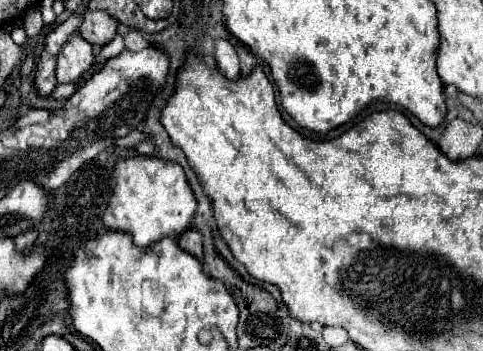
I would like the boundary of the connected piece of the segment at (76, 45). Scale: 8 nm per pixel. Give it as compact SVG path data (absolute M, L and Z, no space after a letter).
M80 35L70 37L64 49L58 55L58 69L56 79L60 85L86 81L94 73L94 51L88 41Z

